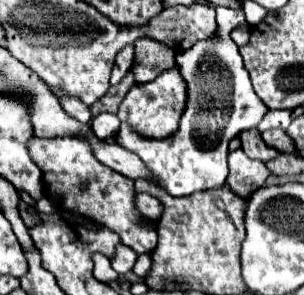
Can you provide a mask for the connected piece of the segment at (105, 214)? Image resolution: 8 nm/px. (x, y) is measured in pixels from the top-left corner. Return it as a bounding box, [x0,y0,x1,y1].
[27,137,157,253]

